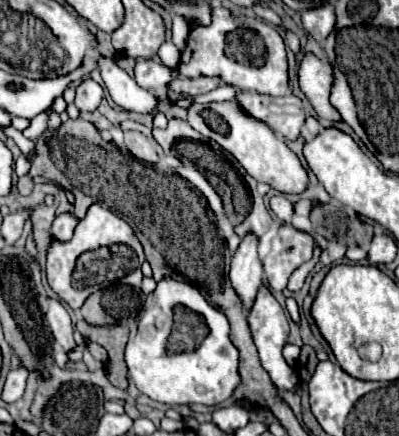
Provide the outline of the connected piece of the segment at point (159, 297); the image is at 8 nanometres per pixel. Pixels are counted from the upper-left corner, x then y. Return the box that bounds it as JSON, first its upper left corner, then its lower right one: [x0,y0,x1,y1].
[125,277,241,405]

